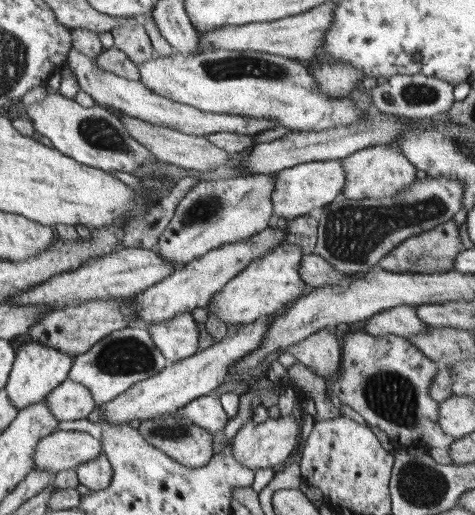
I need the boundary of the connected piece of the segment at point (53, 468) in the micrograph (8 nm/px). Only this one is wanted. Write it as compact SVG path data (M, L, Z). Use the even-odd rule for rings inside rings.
M55 430L35 446L33 468L47 470L55 476L61 470L77 470L83 462L95 460L99 452L99 442L89 434L75 430Z

